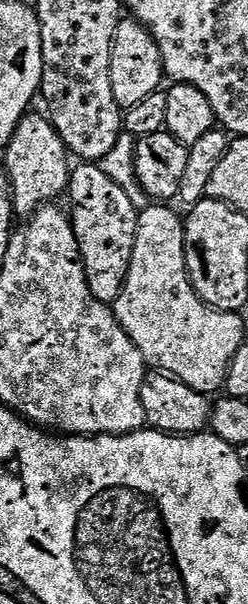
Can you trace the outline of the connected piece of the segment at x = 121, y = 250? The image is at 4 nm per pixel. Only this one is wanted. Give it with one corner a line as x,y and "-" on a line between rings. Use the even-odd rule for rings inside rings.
80,164
72,171
70,195
72,227
80,241
88,283
98,300
115,304
124,291
128,269
132,267
132,253
136,250
138,206
132,203
127,189
115,183
96,164

